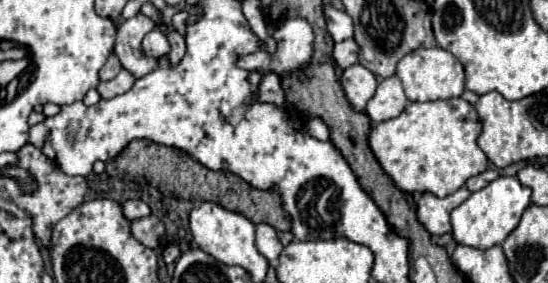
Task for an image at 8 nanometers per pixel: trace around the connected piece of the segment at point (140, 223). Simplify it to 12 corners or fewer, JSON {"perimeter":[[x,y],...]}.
{"perimeter":[[155,215],[131,221],[131,233],[157,249],[165,225]]}

